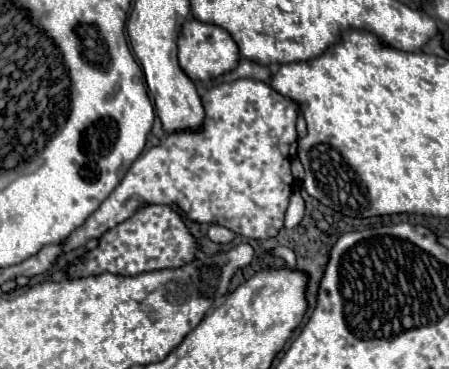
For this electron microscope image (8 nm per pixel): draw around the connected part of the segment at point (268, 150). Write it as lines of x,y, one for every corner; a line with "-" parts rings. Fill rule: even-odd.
236,79
210,87
202,95
202,107
206,117
200,129
166,133
160,145
142,153
100,209
88,217
84,227
78,227
64,241
66,253
104,235
118,223
130,219
144,205
156,203
170,207
176,203
190,221
216,223
248,239
270,239
278,235
284,227
284,213
294,189
288,147
298,137
296,119
300,115
300,105
280,95
264,81
-
266,121
272,121
268,145

